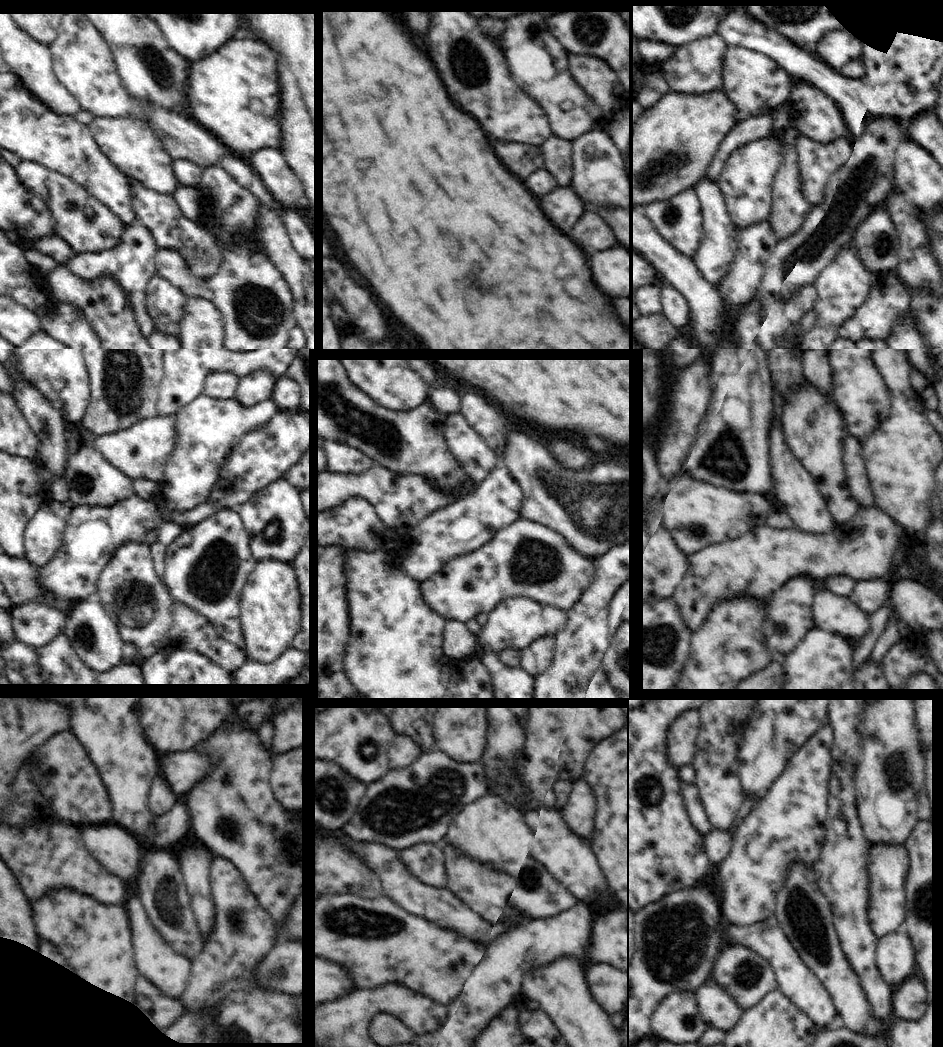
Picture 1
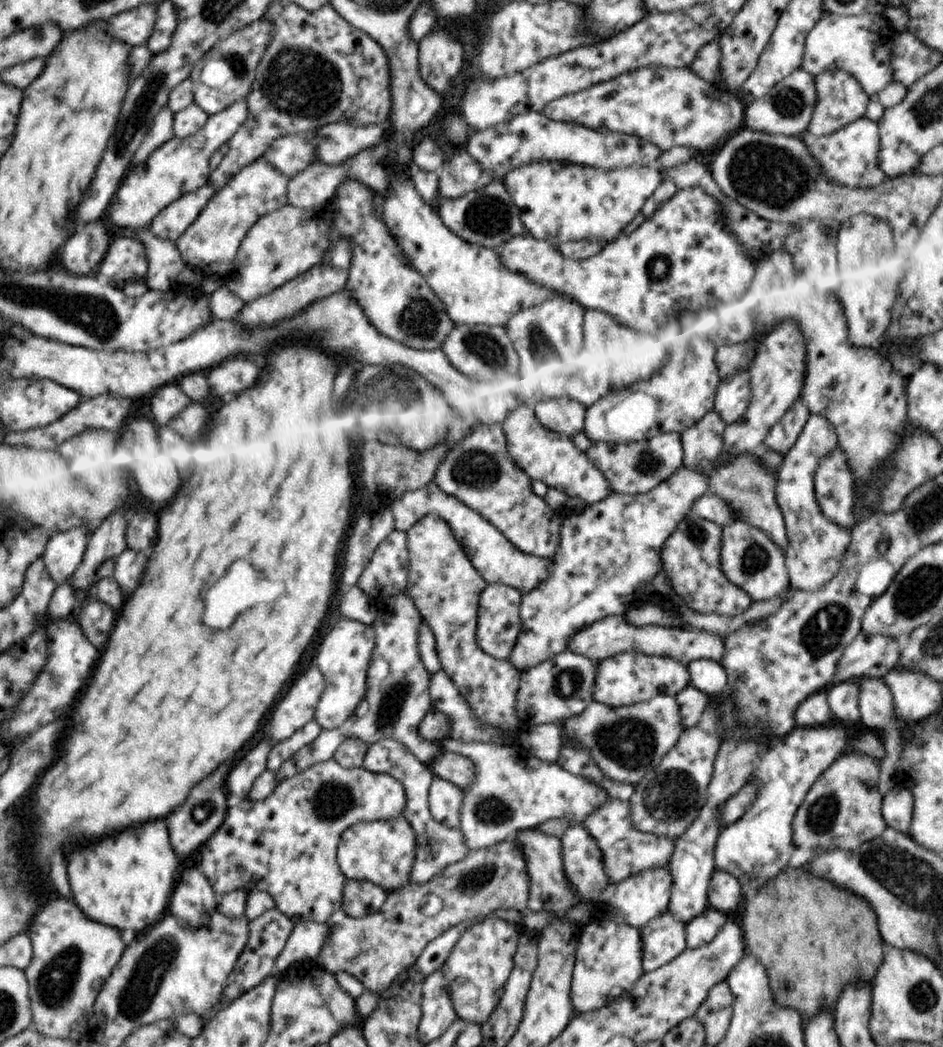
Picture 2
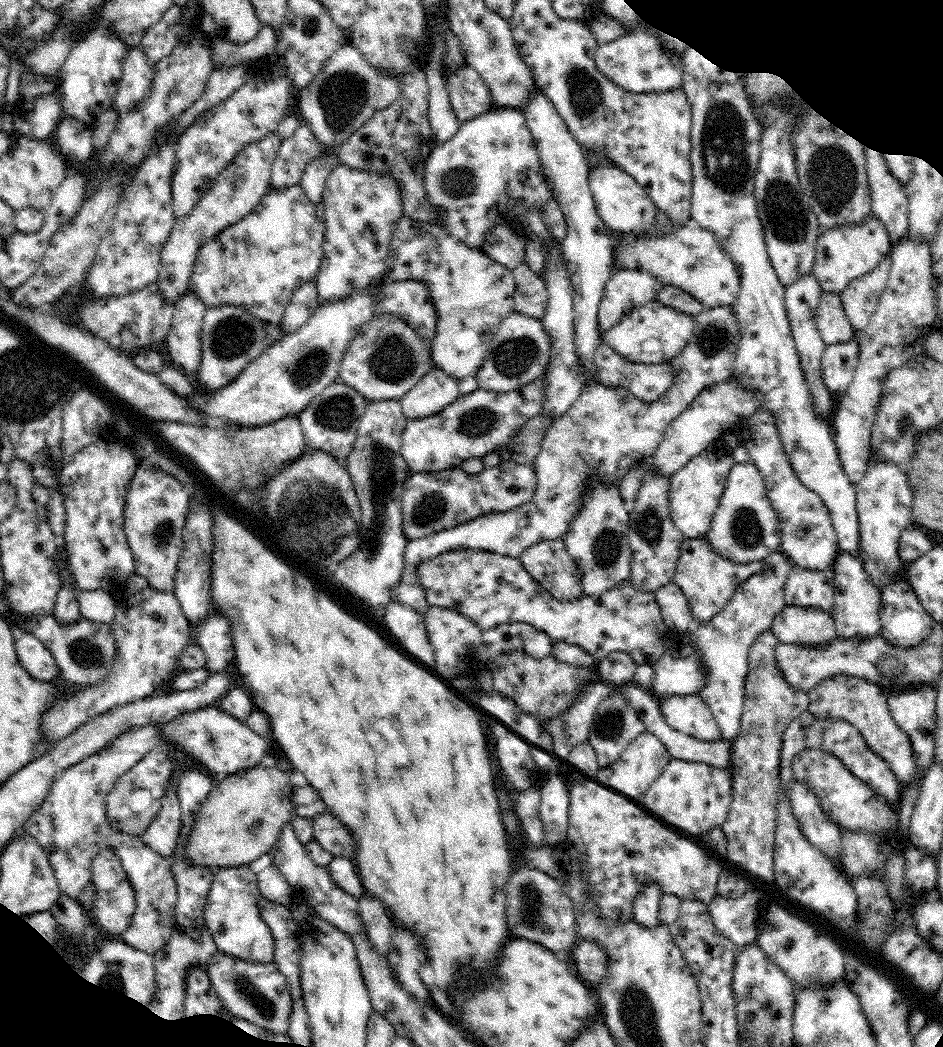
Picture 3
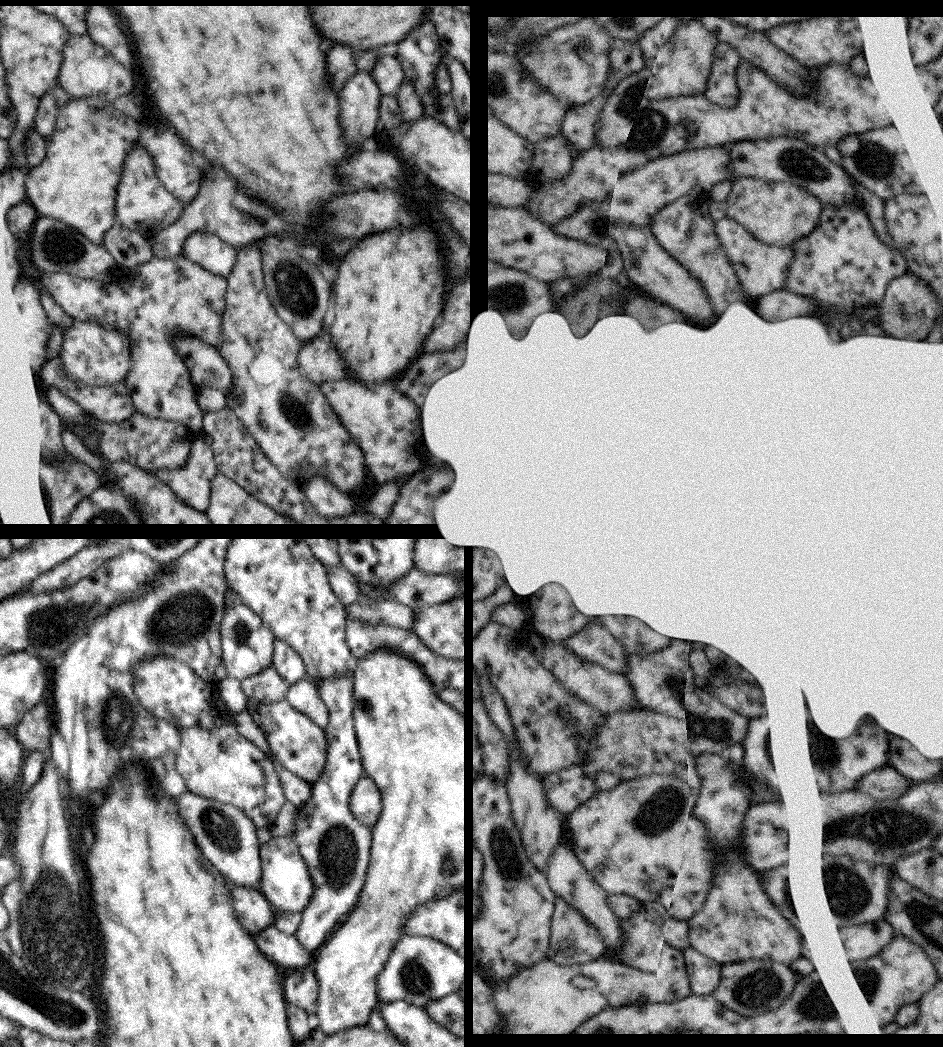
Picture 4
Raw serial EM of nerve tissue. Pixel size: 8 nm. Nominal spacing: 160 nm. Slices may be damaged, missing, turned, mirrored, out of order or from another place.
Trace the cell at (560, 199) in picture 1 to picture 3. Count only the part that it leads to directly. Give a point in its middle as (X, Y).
(330, 831)

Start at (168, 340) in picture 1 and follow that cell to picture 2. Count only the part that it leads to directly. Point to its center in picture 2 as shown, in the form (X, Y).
(437, 847)

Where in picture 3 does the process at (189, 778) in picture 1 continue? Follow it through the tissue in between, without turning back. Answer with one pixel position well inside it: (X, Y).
(840, 362)

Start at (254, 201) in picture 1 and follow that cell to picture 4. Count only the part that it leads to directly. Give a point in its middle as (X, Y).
(149, 305)

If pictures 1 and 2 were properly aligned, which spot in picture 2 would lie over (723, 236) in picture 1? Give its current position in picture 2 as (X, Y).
(89, 397)

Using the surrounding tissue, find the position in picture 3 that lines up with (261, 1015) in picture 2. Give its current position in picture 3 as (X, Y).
(759, 971)

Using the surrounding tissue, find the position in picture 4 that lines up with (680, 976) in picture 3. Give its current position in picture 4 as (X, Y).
(267, 449)

